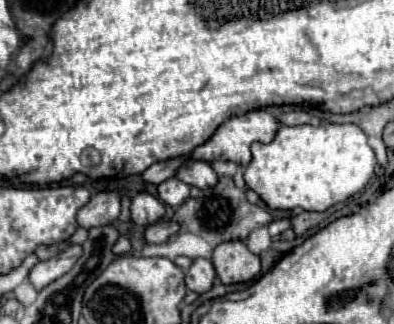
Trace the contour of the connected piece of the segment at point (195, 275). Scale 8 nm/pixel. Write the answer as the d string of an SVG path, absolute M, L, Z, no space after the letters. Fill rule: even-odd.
M195 258L185 274L187 288L197 294L207 292L213 286L213 280L215 280L215 268L207 258Z

